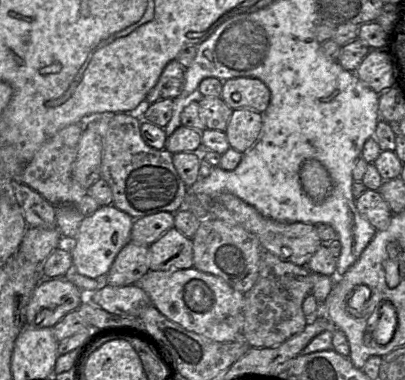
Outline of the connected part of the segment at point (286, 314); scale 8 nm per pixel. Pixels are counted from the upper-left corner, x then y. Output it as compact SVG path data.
M262 251L259 273L253 287L244 293L244 325L242 338L250 347L273 347L303 331L307 325L302 303L311 294L313 274L307 266L281 260Z

